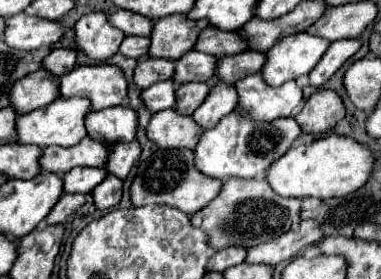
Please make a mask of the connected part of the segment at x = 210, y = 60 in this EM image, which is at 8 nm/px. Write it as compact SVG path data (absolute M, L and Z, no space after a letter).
M191 50L177 60L175 82L213 82L217 62L219 58L213 54L201 54L199 50Z

